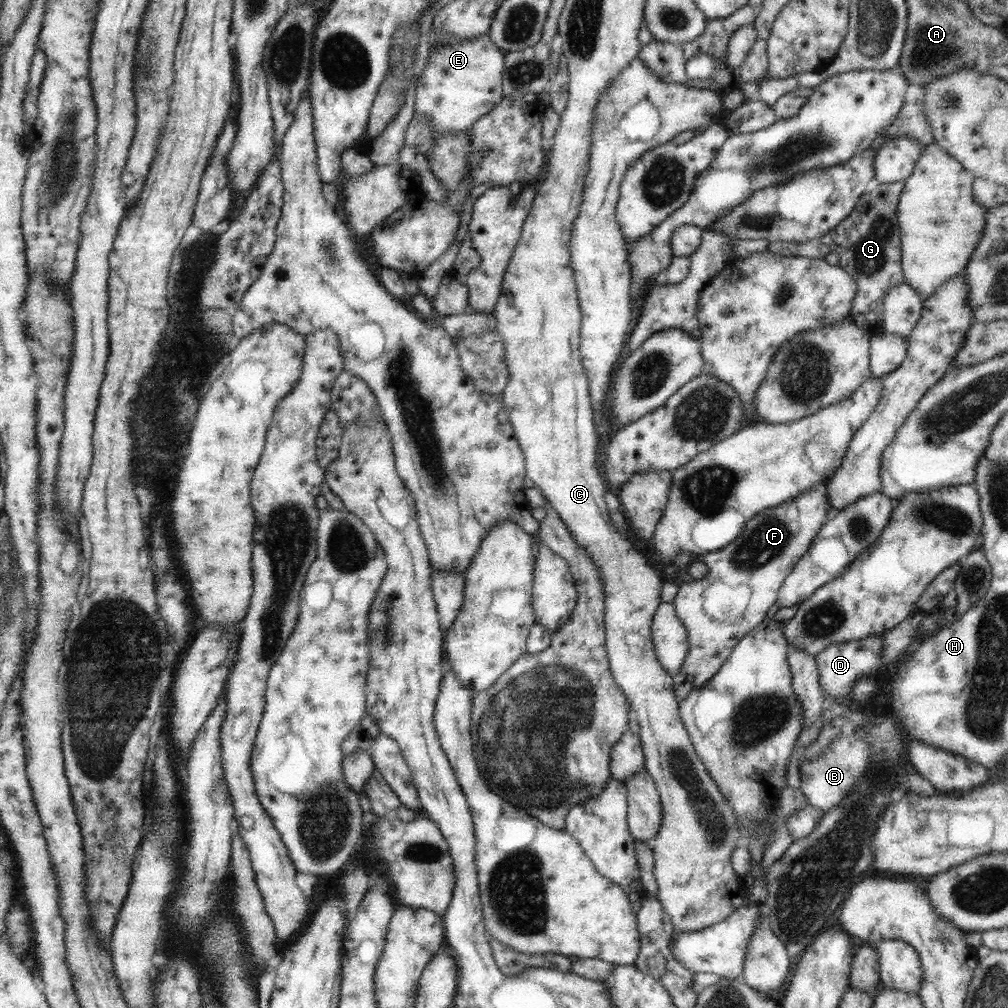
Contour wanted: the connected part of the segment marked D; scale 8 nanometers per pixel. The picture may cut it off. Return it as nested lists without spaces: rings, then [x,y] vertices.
[[[870,635],[858,640],[840,642],[827,646],[816,656],[819,685],[827,703],[849,702],[849,694],[853,691],[856,681],[862,677],[877,676],[885,668],[881,659],[883,638],[880,635]]]

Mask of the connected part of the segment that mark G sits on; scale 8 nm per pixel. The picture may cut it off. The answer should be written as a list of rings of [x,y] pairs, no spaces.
[[[905,181],[879,184],[872,192],[862,193],[854,210],[826,234],[808,242],[769,242],[765,250],[782,256],[822,259],[830,253],[838,254],[839,266],[850,274],[857,288],[850,318],[862,331],[871,336],[876,335],[882,332],[880,324],[888,289],[904,281],[901,267],[901,230],[897,223],[897,206],[904,187]]]

